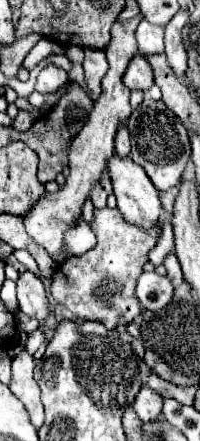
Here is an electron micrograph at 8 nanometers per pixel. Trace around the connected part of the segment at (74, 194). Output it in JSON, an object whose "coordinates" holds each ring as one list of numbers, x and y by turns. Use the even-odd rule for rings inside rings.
{"coordinates":[[134,17,122,25,114,23,112,25,112,39,108,43,106,51,106,59,110,63,108,73,102,79,102,93,94,103,94,109,86,121,86,125,82,127,82,131,74,137,72,145,70,145,70,155,68,155,68,165,72,165,70,175,66,177,66,183,62,189,58,189,56,193,46,193,40,197,40,201,34,205,34,209,24,217,24,225,28,235,42,245,48,255,56,261,62,263,62,247,64,247,64,233,72,227,76,227,76,223,82,219,82,207,88,201,92,187,96,183,100,183,102,173,108,171,108,159,114,155,114,137,118,133,120,125,126,125,126,121,130,119,130,89,126,89,126,85,122,83,122,75,130,63,130,59,138,53,136,47,136,39,134,39,134,31,138,27,138,23,142,21,142,17]]}

